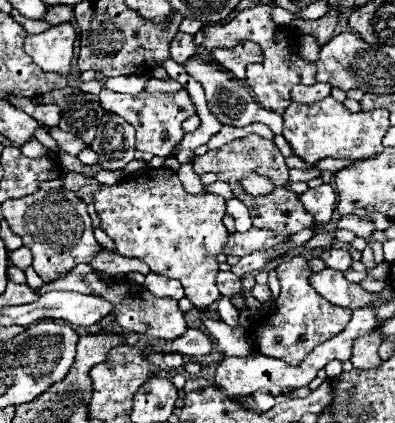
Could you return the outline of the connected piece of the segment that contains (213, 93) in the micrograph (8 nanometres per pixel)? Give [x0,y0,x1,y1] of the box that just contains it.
[184,58,282,134]

